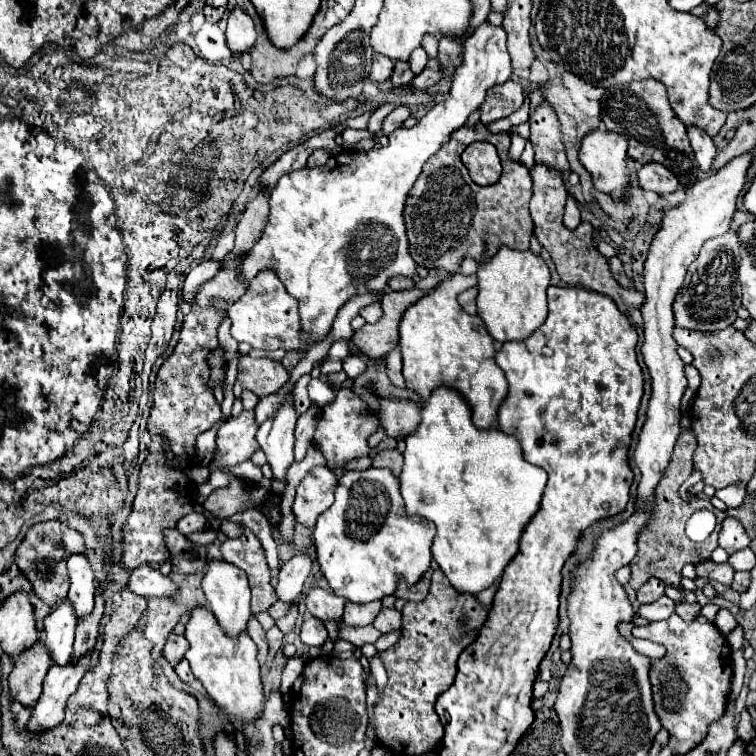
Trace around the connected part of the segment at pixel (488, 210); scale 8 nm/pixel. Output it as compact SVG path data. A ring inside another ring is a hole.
M479 123L475 127L457 129L451 135L451 141L443 143L441 149L423 165L403 211L409 251L417 265L441 267L449 273L457 273L467 255L481 261L487 247L489 251L497 251L503 245L519 251L529 249L533 233L533 221L529 217L529 199L533 195L531 175L521 163L509 161L507 149L509 133L491 133L483 123ZM473 141L489 141L499 151L503 175L501 181L491 187L479 187L473 183L461 163L461 153Z

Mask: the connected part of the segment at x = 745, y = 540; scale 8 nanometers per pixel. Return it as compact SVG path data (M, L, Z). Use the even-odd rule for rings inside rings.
M727 517L719 531L719 547L723 547L727 551L727 555L733 555L749 545L751 545L751 539L747 537L743 525L737 519Z

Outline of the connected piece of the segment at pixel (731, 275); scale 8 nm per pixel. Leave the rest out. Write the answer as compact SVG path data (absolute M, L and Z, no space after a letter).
M729 231L717 239L707 241L699 257L689 265L685 283L675 297L673 303L675 327L703 333L721 331L729 327L737 319L737 309L741 305L737 267L739 267L739 239L735 231Z

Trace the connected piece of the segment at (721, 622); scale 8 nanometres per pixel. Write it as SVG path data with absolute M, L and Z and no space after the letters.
M719 609L717 617L715 617L715 625L717 625L717 629L719 629L723 635L727 635L727 633L737 625L737 621L735 621L735 617L729 613L729 609Z

